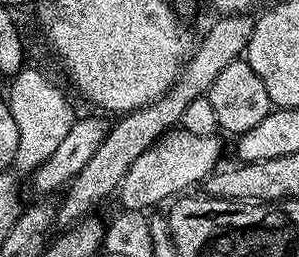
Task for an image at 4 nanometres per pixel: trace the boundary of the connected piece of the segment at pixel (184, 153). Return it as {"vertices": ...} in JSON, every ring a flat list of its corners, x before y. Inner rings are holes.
{"vertices":[[182,129,165,132,152,147,141,153,141,157,137,157,137,161,133,161,133,165,129,165,129,173,125,173,119,182,118,206,125,211,146,212,147,207,157,206,162,199,182,196,194,188,191,187,194,183,202,184,220,166,223,143,219,138,218,134,200,137]]}

